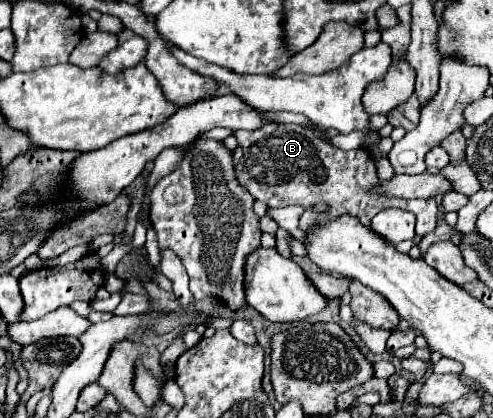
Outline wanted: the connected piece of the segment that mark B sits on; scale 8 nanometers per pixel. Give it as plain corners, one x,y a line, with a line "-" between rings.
266,124
262,130
238,130
238,148
234,154
234,170
240,184
260,202
270,208
276,206
302,206
304,214
300,216
300,230
312,232
318,226
318,216
312,212
312,204
318,200
330,206
330,212
324,214
328,220
340,218
344,214
354,216
360,224
370,226
374,214
386,208
408,210
416,216
418,236
430,234
437,224
437,204
430,199
402,199
386,196
380,192
370,192
378,186
378,176
374,160
368,150
350,150
344,152
324,142
320,136
298,124

